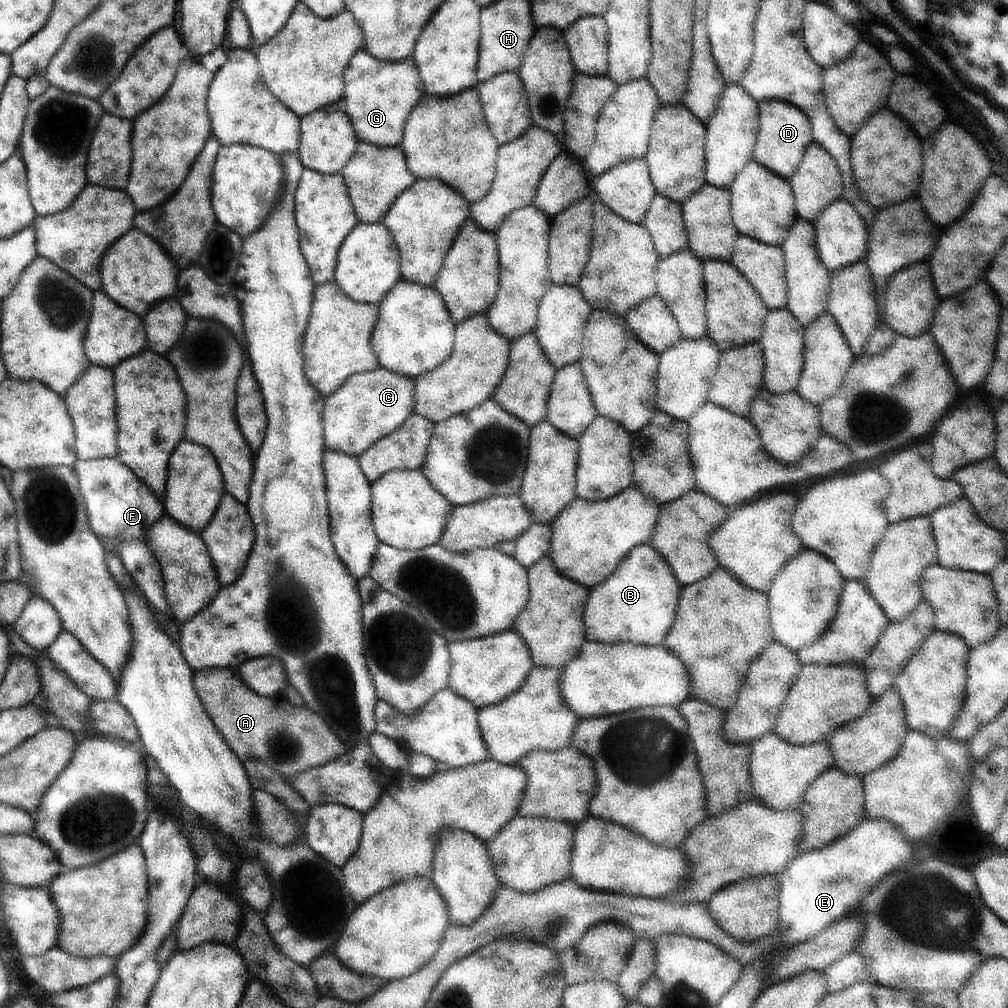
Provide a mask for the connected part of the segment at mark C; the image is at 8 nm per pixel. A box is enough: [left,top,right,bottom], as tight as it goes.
[324,366,415,458]

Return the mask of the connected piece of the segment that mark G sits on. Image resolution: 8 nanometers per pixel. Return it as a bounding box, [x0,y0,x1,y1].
[341,50,424,146]

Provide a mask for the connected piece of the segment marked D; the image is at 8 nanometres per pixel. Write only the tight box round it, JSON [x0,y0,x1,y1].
[758,102,812,180]

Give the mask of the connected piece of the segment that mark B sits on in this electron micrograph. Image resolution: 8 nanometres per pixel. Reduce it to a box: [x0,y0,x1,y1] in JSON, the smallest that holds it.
[585,545,680,644]

